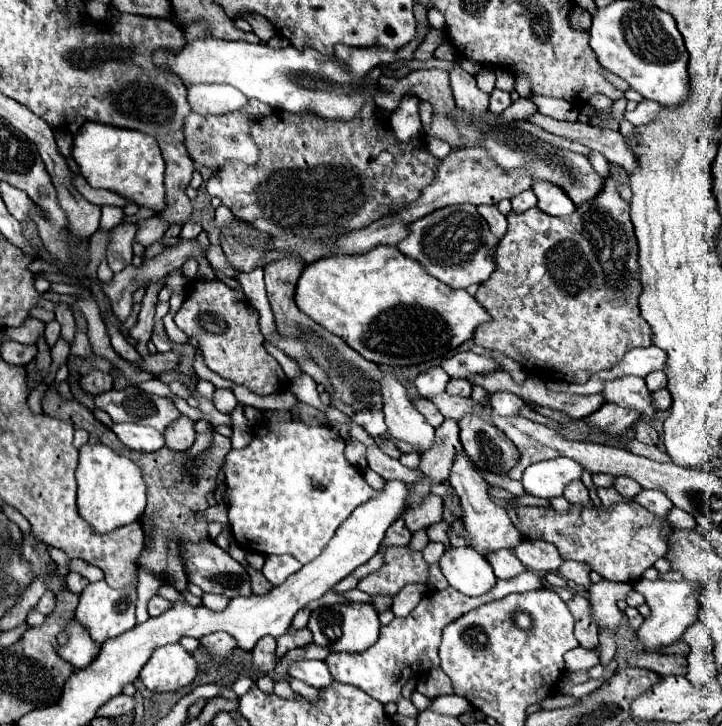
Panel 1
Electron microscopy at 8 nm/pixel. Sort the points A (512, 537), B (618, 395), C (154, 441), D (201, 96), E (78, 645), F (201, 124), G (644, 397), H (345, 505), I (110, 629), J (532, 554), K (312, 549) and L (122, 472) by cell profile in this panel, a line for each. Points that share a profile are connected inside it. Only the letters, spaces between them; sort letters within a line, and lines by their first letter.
A
B G
C
D
E
F
H K
I
J
L

